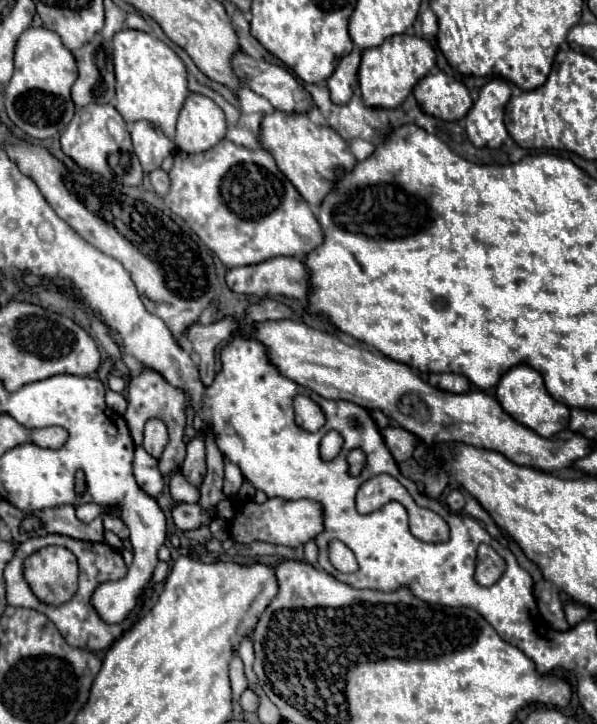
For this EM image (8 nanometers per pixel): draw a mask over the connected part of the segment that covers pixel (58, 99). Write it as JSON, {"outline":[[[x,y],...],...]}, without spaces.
{"outline":[[[29,27],[15,45],[15,73],[5,89],[5,109],[9,119],[27,135],[47,139],[63,131],[73,119],[71,85],[77,79],[77,65],[59,35],[45,27]]]}

